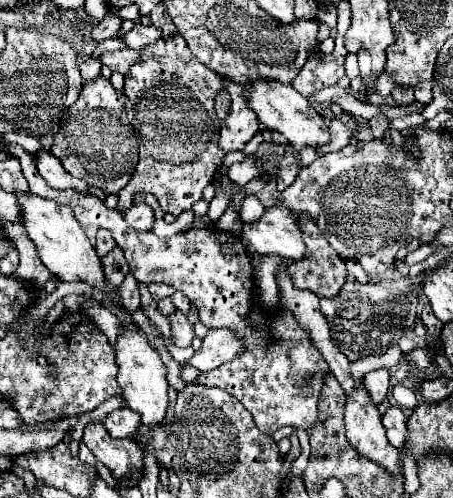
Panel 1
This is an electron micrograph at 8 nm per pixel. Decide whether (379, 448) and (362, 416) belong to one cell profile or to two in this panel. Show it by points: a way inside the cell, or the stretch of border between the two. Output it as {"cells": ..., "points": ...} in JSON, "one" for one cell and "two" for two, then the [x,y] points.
{"cells":"one","points":[[379,447]]}

